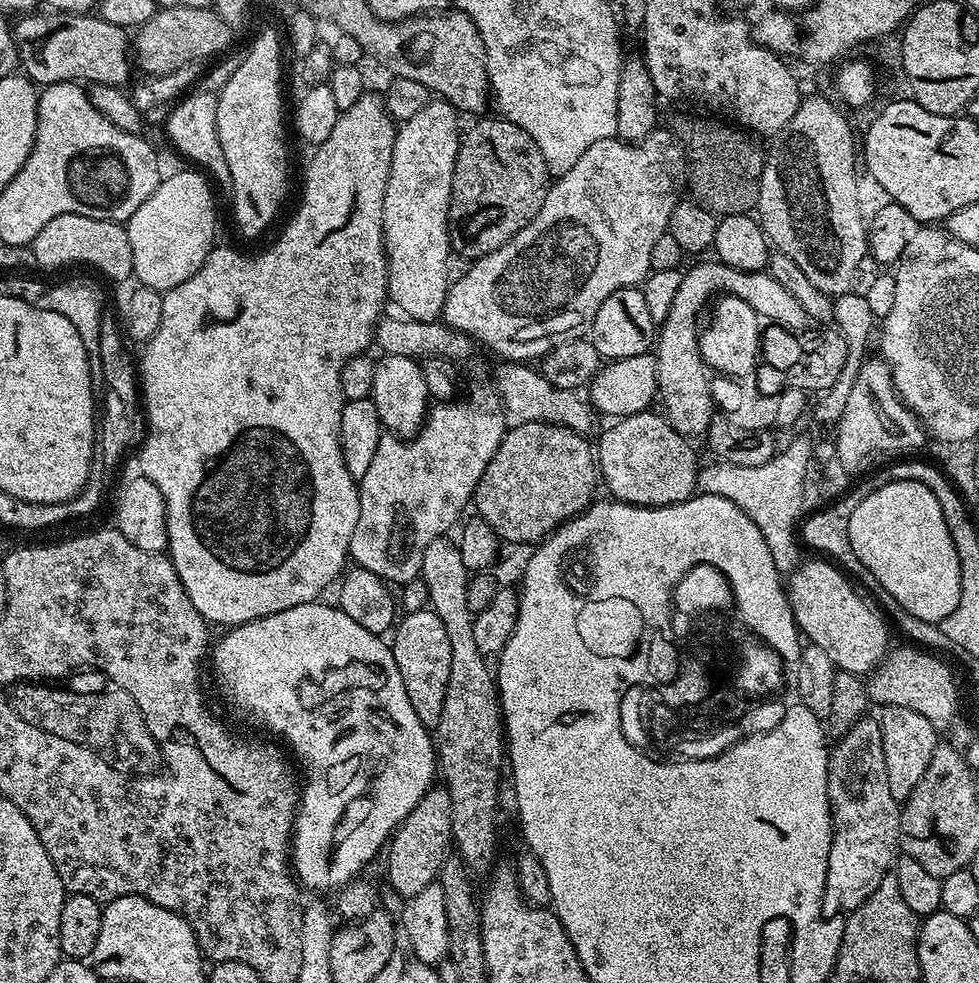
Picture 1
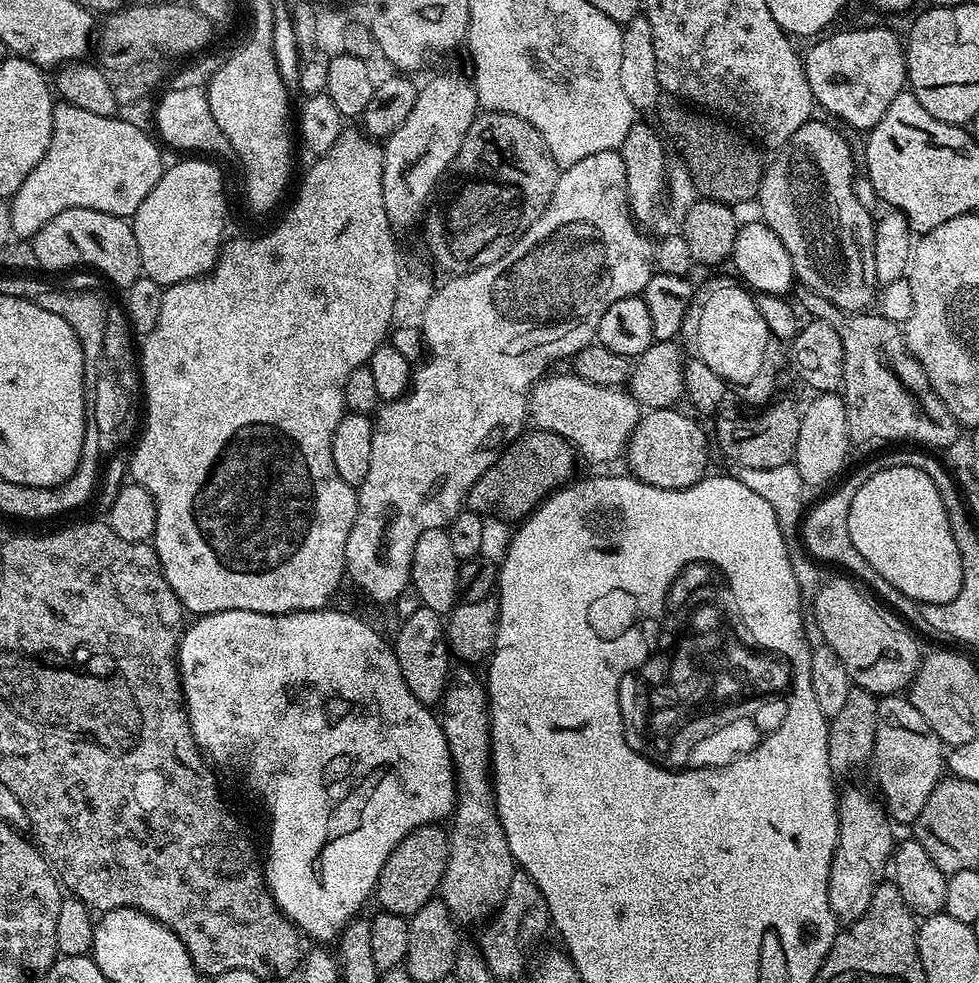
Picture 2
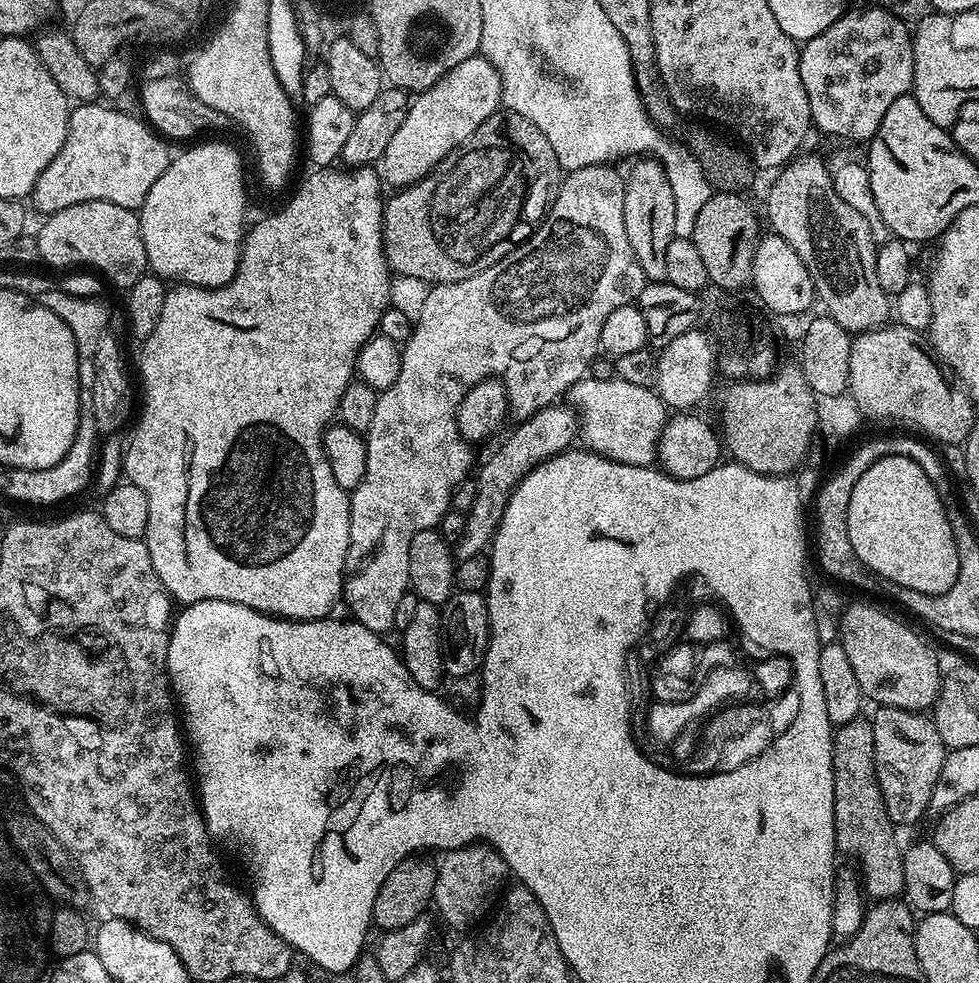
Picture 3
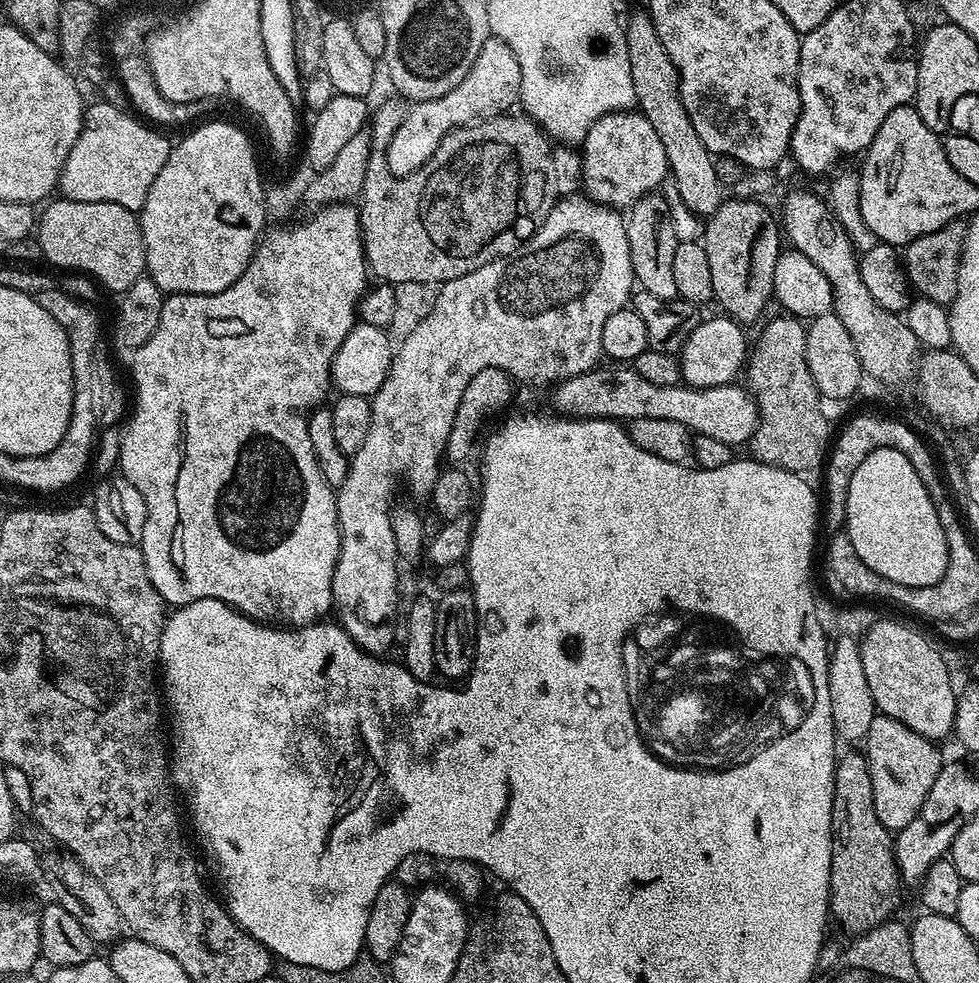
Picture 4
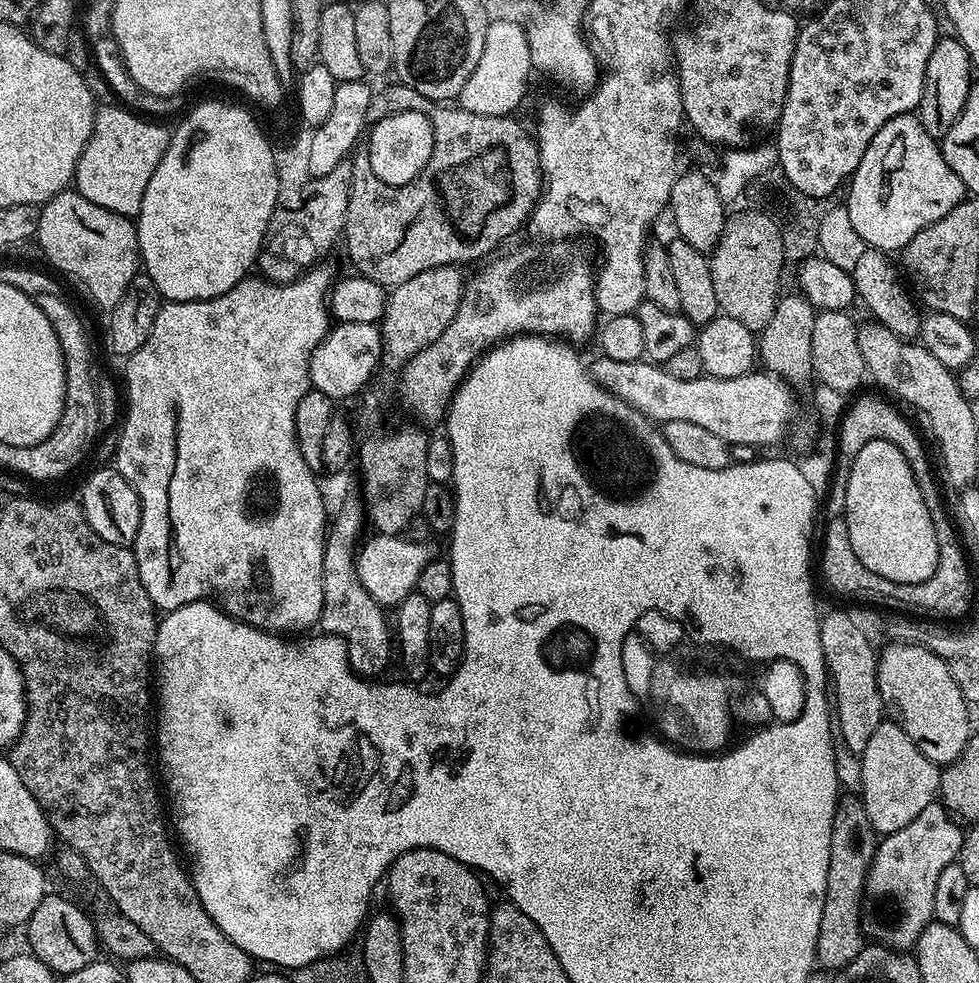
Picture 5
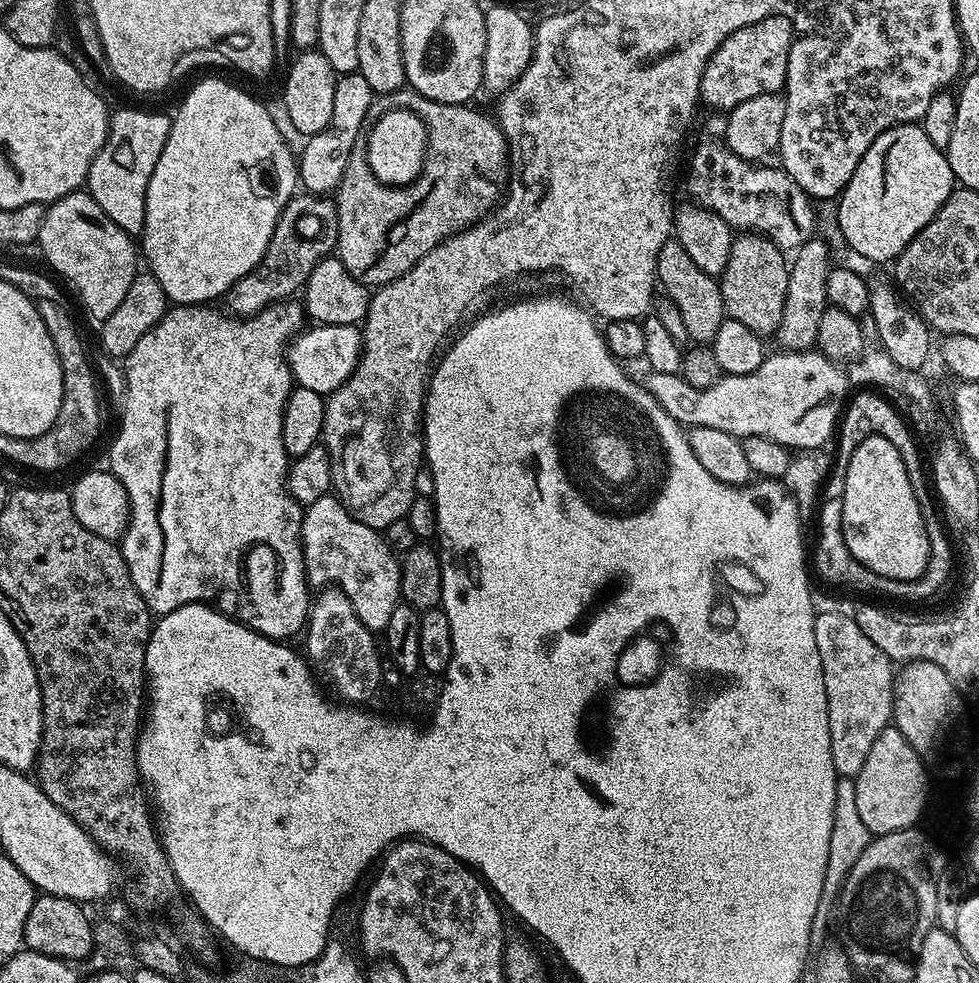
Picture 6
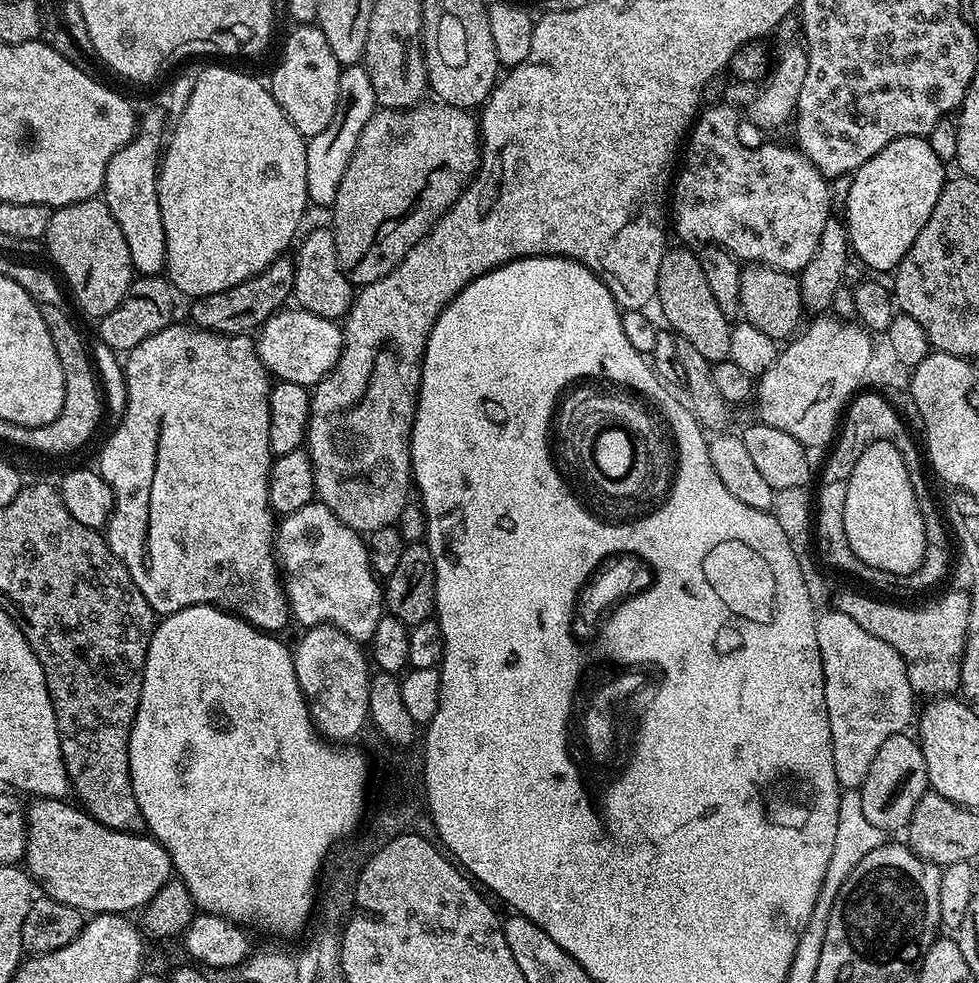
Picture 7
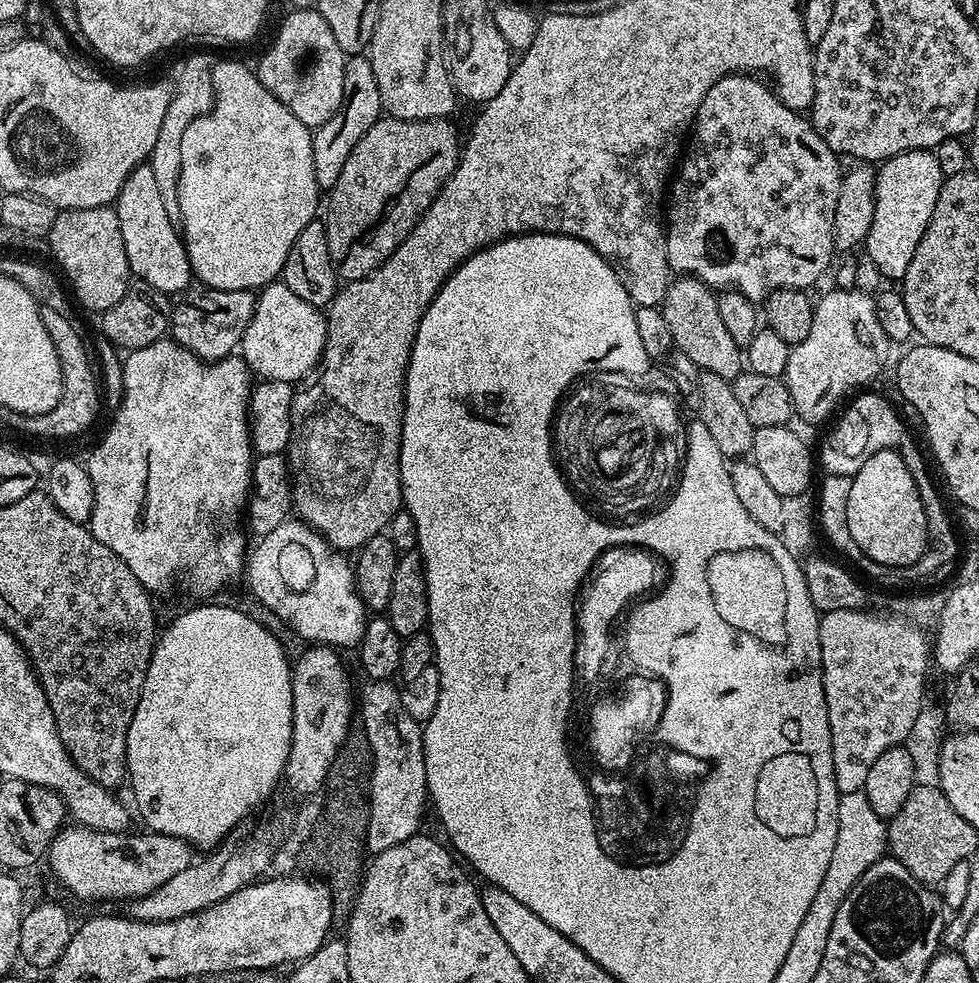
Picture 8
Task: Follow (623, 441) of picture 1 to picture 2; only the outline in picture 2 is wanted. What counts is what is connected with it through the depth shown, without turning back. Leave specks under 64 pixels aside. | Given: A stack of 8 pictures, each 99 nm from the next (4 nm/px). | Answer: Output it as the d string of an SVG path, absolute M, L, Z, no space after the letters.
M676 406L653 408L641 415L626 456L627 471L636 479L666 490L689 488L704 479L709 471L709 433L708 436L704 433L704 428L695 420L695 415L687 416L686 413L679 412L680 410Z

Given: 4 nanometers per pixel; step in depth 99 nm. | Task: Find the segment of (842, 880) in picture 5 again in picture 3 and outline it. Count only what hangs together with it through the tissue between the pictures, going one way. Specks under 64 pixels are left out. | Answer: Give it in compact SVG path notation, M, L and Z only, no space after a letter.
M857 718L833 731L832 765L836 851L841 857L849 856L853 860L851 863L858 869L865 897L873 901L897 899L904 891L902 848L896 845L897 829L886 814L882 790L878 786L871 719Z

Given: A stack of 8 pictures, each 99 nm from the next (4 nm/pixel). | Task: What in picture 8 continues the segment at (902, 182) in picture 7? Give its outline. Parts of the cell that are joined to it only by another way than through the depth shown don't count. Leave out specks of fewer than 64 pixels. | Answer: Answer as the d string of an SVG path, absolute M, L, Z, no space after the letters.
M915 148L883 161L876 174L876 197L874 198L874 220L868 231L866 249L872 264L884 276L899 281L906 274L906 266L910 266L910 258L914 258L914 250L918 250L918 242L922 242L922 234L926 234L926 226L930 222L930 214L934 214L934 202L938 202L940 187L945 176L942 166L938 166L935 151L927 148Z

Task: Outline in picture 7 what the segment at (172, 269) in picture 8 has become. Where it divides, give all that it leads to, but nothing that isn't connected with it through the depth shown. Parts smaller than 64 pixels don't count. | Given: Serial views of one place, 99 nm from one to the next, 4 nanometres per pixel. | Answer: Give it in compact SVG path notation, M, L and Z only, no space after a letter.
M159 107L139 117L132 141L122 146L114 158L110 158L102 189L103 202L110 214L114 214L114 222L118 222L118 230L122 230L122 238L126 238L126 246L130 246L133 269L141 276L159 276L165 271L166 234L162 230L156 185L162 159L162 143L166 138L164 120L165 113Z

